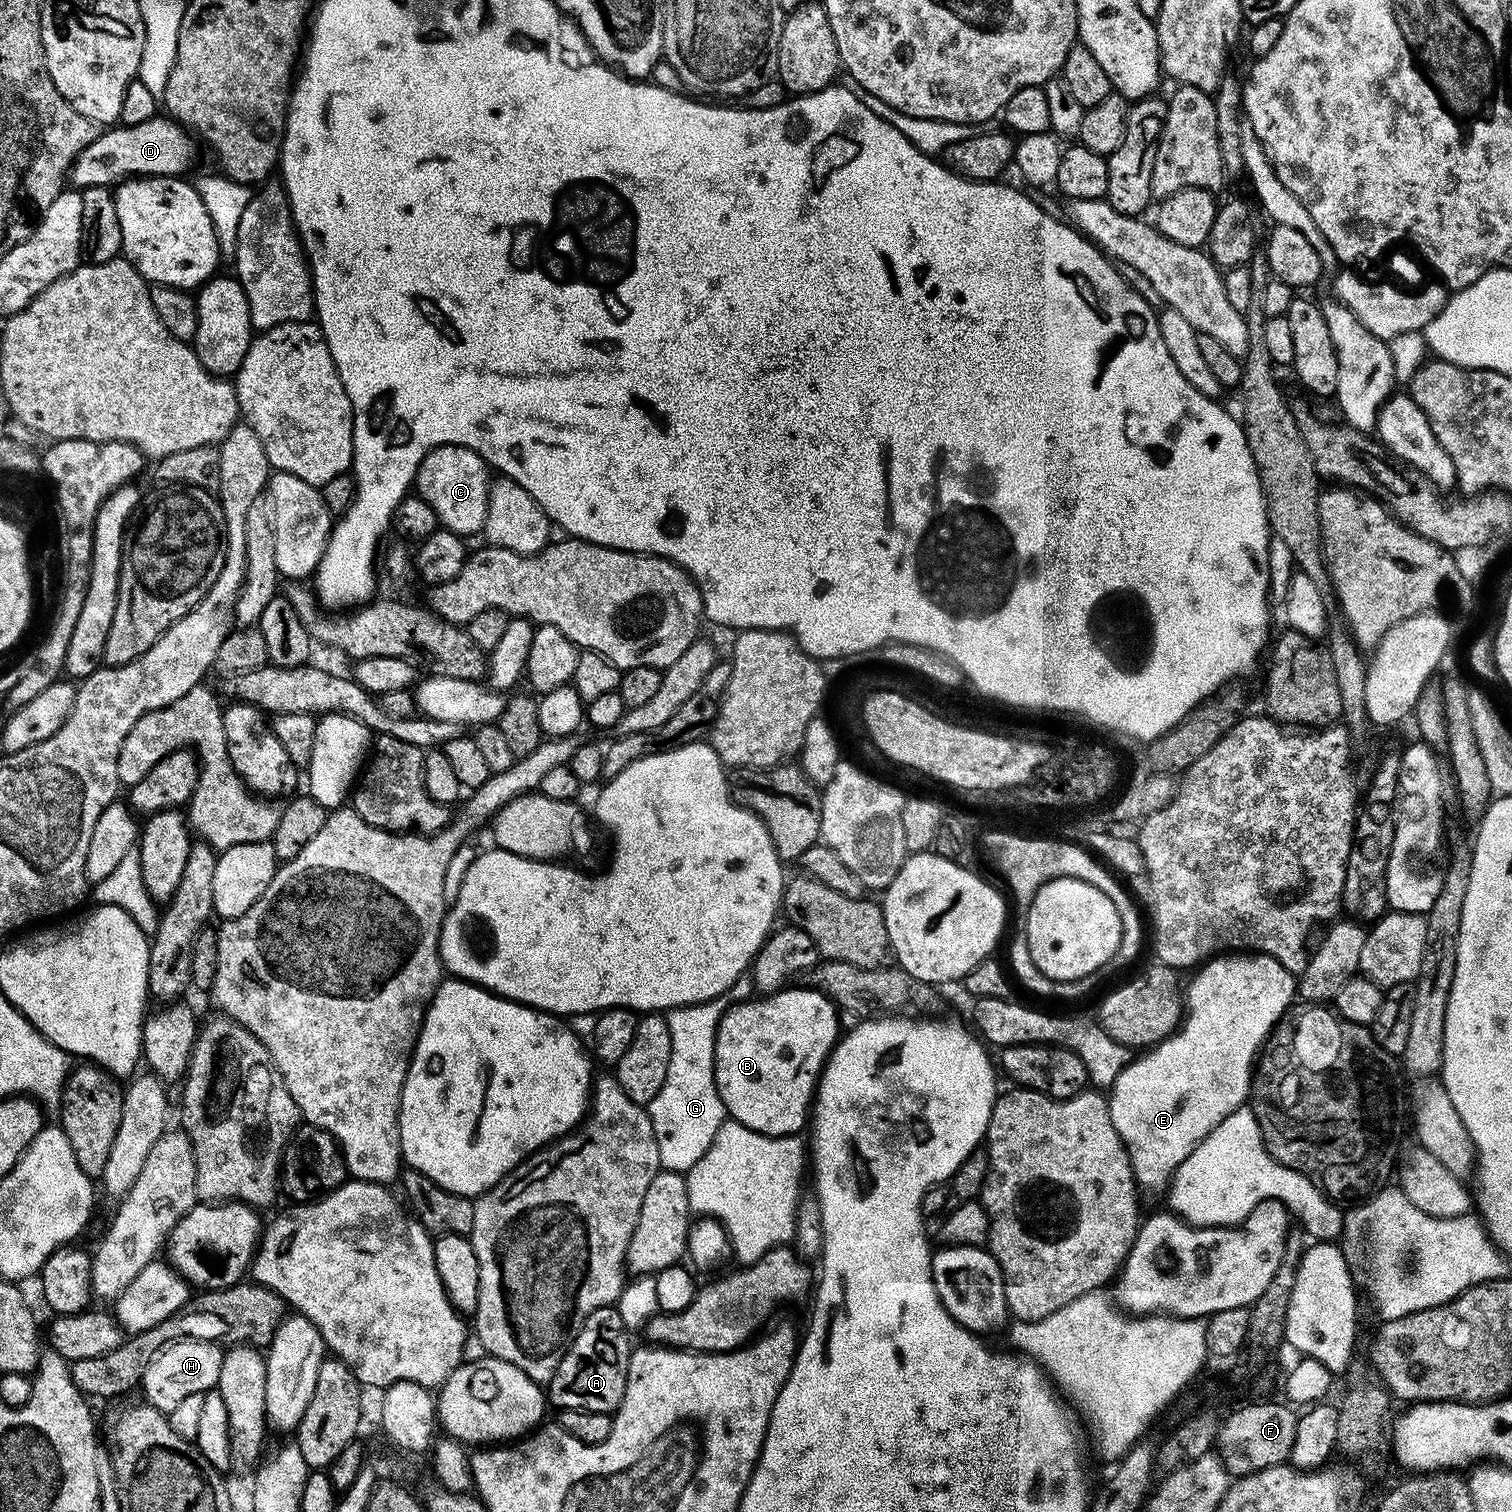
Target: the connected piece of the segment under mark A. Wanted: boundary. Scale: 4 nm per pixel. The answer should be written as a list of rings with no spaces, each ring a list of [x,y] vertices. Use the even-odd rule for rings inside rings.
[[[615,1306],[594,1310],[594,1314],[590,1314],[590,1318],[586,1318],[582,1330],[574,1338],[574,1342],[569,1346],[568,1353],[562,1358],[558,1370],[546,1385],[546,1396],[551,1407],[553,1404],[556,1410],[573,1408],[587,1412],[615,1413],[624,1397],[628,1381],[628,1363],[634,1347],[634,1341],[628,1336],[631,1336],[630,1329],[626,1326],[626,1322],[622,1322],[622,1314],[618,1314]]]

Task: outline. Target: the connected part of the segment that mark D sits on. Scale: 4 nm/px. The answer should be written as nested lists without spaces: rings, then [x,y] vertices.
[[[160,114],[152,120],[138,122],[138,126],[120,124],[101,132],[104,132],[101,136],[93,135],[71,161],[72,180],[77,184],[73,185],[77,189],[94,186],[106,188],[141,176],[179,177],[191,166],[192,159],[196,156],[193,137],[175,120]]]

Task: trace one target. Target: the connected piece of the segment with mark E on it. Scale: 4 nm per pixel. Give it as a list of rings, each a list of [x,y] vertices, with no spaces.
[[[1220,954],[1209,959],[1196,974],[1192,980],[1193,996],[1186,1000],[1186,1019],[1178,1031],[1145,1051],[1148,1053],[1144,1057],[1141,1055],[1126,1065],[1110,1087],[1112,1096],[1107,1097],[1114,1130],[1118,1130],[1121,1142],[1128,1149],[1132,1173],[1141,1189],[1167,1189],[1179,1164],[1231,1112],[1245,1107],[1252,1090],[1254,1065],[1272,1029],[1298,992],[1297,977],[1274,957],[1263,954]]]

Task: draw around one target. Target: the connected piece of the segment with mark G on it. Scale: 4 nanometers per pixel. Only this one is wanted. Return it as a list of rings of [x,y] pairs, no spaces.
[[[724,998],[707,1000],[705,1004],[687,1004],[685,1008],[674,1008],[667,1013],[668,1029],[672,1053],[670,1066],[666,1074],[666,1082],[662,1090],[647,1104],[648,1117],[654,1126],[654,1138],[658,1138],[658,1158],[660,1167],[665,1172],[686,1174],[710,1150],[714,1142],[714,1134],[724,1125],[726,1113],[720,1091],[716,1088],[716,1027],[728,1011],[730,1004]]]

